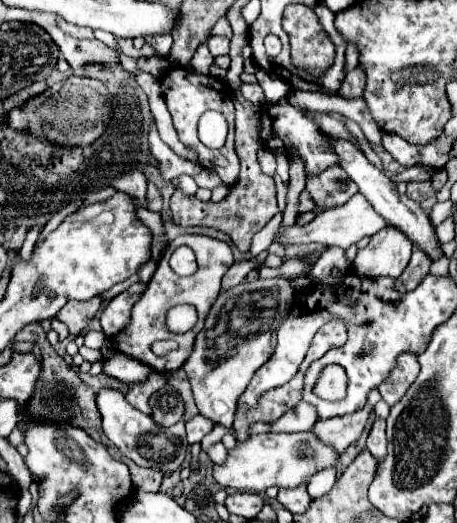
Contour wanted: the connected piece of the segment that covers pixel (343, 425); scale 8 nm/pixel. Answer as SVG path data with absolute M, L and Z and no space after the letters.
M372 390L368 394L368 404L362 410L358 410L354 414L346 414L346 416L336 416L330 420L318 420L312 430L316 436L320 436L320 440L334 446L338 452L344 452L364 432L366 422L378 400L380 400L378 390Z

